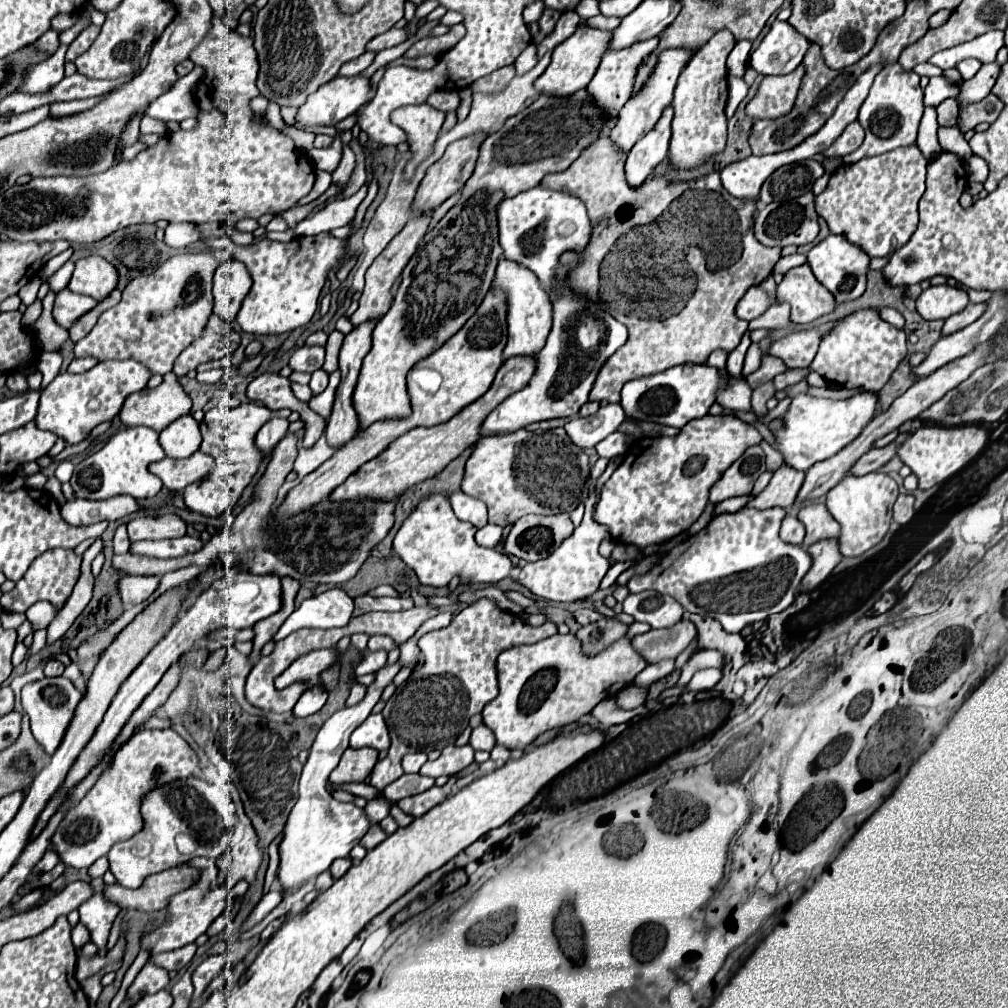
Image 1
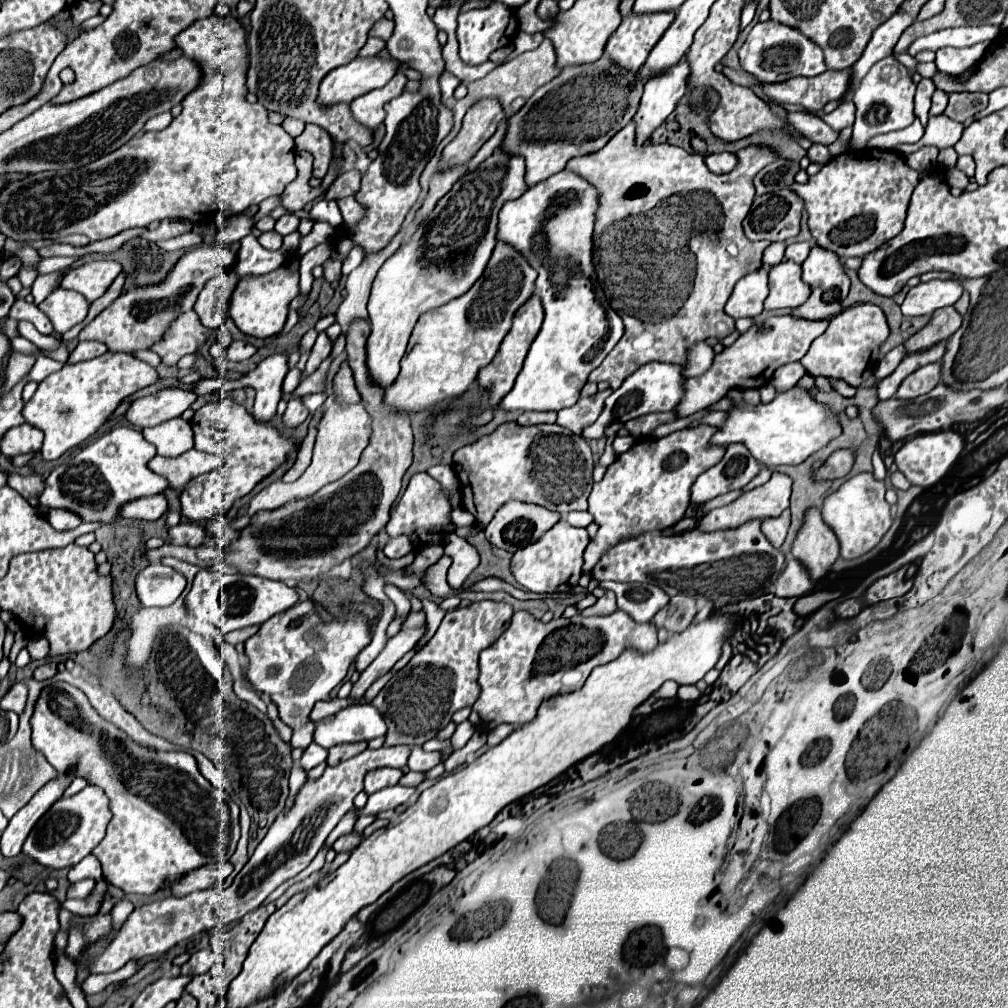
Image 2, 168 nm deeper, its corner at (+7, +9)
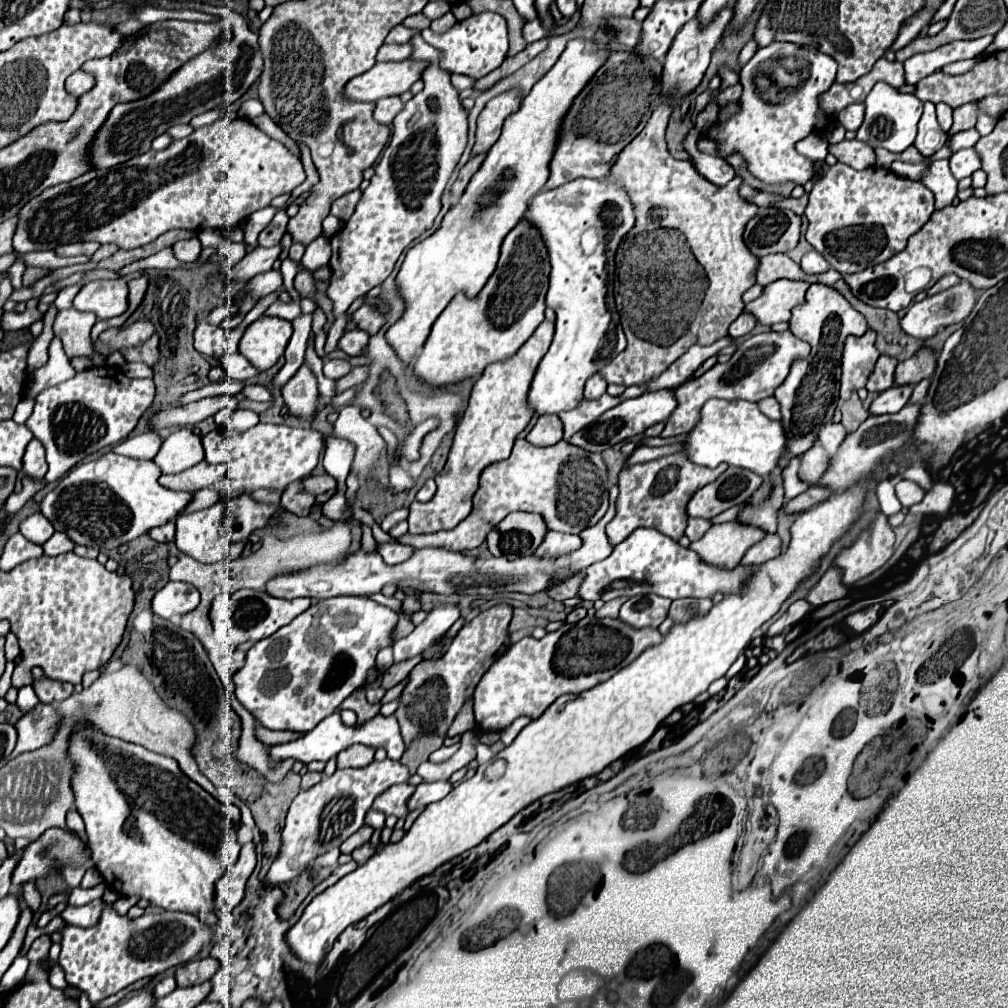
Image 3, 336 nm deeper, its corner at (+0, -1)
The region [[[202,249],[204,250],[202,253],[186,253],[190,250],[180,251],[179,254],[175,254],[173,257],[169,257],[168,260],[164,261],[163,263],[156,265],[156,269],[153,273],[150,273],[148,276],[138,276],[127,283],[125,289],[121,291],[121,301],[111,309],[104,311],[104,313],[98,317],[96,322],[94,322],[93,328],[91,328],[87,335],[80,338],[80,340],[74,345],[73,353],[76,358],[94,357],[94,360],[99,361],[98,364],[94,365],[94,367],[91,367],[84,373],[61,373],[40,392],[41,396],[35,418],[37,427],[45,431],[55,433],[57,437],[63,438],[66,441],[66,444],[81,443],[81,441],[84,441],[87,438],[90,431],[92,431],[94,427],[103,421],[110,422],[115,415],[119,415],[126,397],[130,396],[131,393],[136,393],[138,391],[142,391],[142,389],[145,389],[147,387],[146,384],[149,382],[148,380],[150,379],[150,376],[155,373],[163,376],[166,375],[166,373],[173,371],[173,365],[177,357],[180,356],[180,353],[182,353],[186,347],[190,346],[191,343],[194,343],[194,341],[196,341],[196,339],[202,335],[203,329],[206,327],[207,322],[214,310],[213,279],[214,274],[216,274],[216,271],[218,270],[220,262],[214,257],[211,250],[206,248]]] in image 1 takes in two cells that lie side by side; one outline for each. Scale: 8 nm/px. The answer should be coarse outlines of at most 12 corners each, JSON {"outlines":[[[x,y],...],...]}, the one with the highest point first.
{"outlines":[[[180,251],[74,345],[166,375],[214,310],[220,262]],[[130,359],[61,373],[36,425],[81,443],[152,375]]]}

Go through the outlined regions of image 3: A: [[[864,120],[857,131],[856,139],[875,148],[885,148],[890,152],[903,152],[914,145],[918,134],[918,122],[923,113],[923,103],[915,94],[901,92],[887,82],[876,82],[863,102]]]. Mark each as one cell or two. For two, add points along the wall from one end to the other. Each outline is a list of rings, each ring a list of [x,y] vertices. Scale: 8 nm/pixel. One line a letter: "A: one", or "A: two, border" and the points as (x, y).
A: one

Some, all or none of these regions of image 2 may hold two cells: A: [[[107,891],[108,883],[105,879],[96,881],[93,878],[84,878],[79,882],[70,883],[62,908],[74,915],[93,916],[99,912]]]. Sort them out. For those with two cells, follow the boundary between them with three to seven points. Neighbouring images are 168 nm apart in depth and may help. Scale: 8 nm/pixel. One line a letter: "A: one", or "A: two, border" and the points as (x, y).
A: two, border (96, 881), (94, 887), (84, 898), (66, 899)

